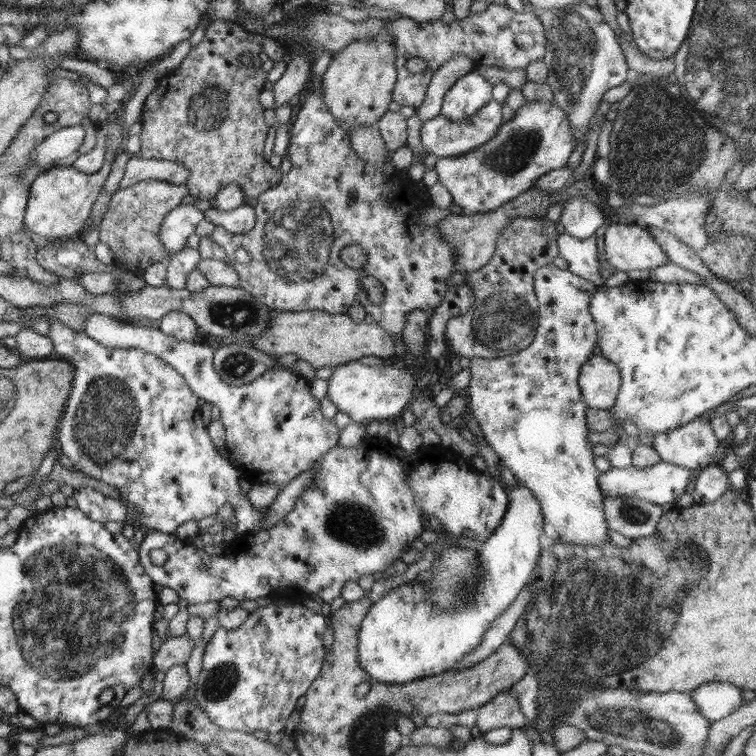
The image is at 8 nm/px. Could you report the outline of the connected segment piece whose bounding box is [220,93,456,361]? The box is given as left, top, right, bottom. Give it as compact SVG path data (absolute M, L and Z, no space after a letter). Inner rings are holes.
M309 93L306 97L306 101L301 106L300 111L292 124L292 129L289 129L290 142L287 148L287 156L292 162L292 168L286 174L282 175L282 178L278 181L276 186L269 188L259 194L259 197L254 202L254 210L256 213L256 222L253 229L250 232L245 233L243 236L234 236L234 240L224 240L220 246L226 248L226 250L238 250L238 248L245 248L250 252L252 259L249 263L239 263L234 260L234 254L232 252L226 252L230 264L236 269L239 276L239 287L244 289L248 294L251 294L255 298L255 302L258 305L266 305L270 308L280 311L324 311L330 314L346 314L348 308L358 302L365 308L365 312L373 316L373 320L381 325L381 327L390 334L393 334L395 338L395 361L399 356L405 353L404 346L401 342L402 329L404 328L404 323L406 322L409 312L419 308L430 312L435 309L444 298L447 291L447 278L455 273L455 258L453 257L453 250L449 247L449 244L443 239L441 232L438 230L436 225L421 225L418 218L420 214L424 212L424 208L432 206L430 204L427 193L422 194L417 188L417 184L410 181L405 181L404 183L399 183L402 173L396 172L395 177L392 180L386 180L382 175L382 170L378 167L370 166L368 162L364 162L358 158L354 149L351 147L351 140L349 137L349 132L343 129L332 116L332 113L328 110L324 99L318 94ZM365 276L374 276L377 278L385 288L385 296L382 299L380 305L374 305L370 303L368 295L360 287L360 281Z

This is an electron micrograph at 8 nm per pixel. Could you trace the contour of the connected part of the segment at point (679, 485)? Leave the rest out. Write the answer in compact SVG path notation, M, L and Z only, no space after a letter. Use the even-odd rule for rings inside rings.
M661 460L646 468L636 468L634 465L626 468L612 467L599 476L599 485L603 497L636 498L662 506L668 503L675 504L681 498L686 492L690 476L692 471L689 468L682 468Z

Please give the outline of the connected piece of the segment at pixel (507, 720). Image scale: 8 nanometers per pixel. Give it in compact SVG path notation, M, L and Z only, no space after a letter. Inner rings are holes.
M506 689L478 708L474 732L484 734L488 730L492 730L492 728L504 726L510 729L520 729L528 725L520 707L519 700L515 697L515 694Z

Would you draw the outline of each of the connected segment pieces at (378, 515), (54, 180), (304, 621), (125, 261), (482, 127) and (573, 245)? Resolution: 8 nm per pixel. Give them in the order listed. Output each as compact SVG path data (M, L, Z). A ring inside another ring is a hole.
M367 436L360 444L354 448L346 448L340 446L332 447L324 456L321 456L314 463L315 478L311 480L308 488L304 488L304 493L298 497L298 501L294 504L293 510L286 515L280 522L277 522L268 530L256 531L255 533L242 534L237 536L234 543L230 547L224 547L223 553L220 556L209 555L203 549L196 547L196 545L179 539L172 534L160 531L148 531L144 540L138 545L139 561L144 567L145 573L150 576L155 584L161 584L163 587L172 588L176 590L178 596L182 600L186 600L188 605L198 604L199 602L216 602L230 596L236 600L261 600L264 596L268 596L270 592L278 592L284 588L296 589L300 595L306 597L316 598L323 603L332 603L334 598L341 596L341 588L343 584L348 581L356 581L360 576L373 575L375 572L392 572L392 564L401 559L402 552L409 550L409 544L415 538L420 538L422 532L430 529L428 524L430 516L436 516L439 520L439 528L445 532L449 532L454 536L466 537L475 540L478 544L482 544L499 526L502 517L508 510L508 498L505 488L498 482L488 470L476 471L472 469L468 460L461 458L455 452L452 452L446 447L425 447L422 446L414 453L406 453L398 444L390 445L388 441L378 440ZM154 548L162 548L168 555L166 562L162 566L157 566L152 563L151 552Z
M122 118L110 120L108 136L105 142L106 155L104 165L93 174L85 174L78 169L66 166L52 166L51 169L39 174L30 185L29 197L25 208L25 224L38 234L49 240L75 240L82 235L86 223L91 218L91 212L105 180L111 171L113 161L124 149L125 133Z
M259 604L238 628L228 630L218 627L204 651L193 701L214 724L224 730L245 733L265 730L274 734L284 731L286 720L296 709L298 698L308 690L324 664L324 655L327 652L324 651L323 634L327 630L328 619L303 604L282 608L274 604L267 607Z
M146 179L126 189L118 189L114 194L114 198L109 202L107 213L104 215L99 224L99 240L110 247L114 253L115 259L113 264L125 272L132 272L136 276L142 277L148 266L152 266L155 262L166 263L166 258L170 256L170 252L164 248L164 245L158 238L158 231L162 219L173 208L176 208L182 202L182 198L189 194L186 184L175 185L166 181L156 179Z
M492 99L485 104L479 111L475 112L470 119L454 122L447 116L438 115L430 120L422 123L421 143L424 150L428 153L436 155L436 158L456 158L456 156L464 156L473 148L479 147L490 140L492 135L499 131L500 125L504 122L502 115L502 102Z
M570 234L558 235L557 247L559 256L564 256L568 262L568 270L600 287L605 279L600 275L602 269L602 253L598 250L596 235L588 238L576 238Z

